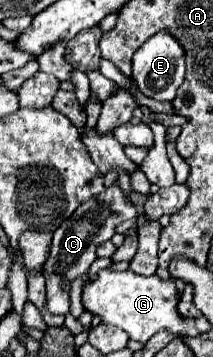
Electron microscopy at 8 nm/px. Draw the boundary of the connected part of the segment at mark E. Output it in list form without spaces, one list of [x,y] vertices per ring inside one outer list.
[[[157,32],[155,36],[151,36],[133,56],[133,74],[131,74],[137,84],[139,90],[155,100],[167,100],[171,102],[177,94],[177,88],[183,84],[183,76],[185,76],[185,52],[183,46],[175,40],[175,36],[171,36],[171,32]]]

